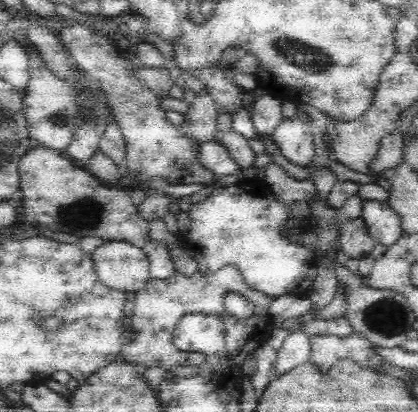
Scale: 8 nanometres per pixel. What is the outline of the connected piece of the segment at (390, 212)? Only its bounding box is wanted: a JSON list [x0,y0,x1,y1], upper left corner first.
[360,199,402,248]

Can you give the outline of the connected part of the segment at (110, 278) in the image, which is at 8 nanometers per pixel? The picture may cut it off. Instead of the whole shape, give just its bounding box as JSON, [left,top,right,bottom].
[92,241,151,293]

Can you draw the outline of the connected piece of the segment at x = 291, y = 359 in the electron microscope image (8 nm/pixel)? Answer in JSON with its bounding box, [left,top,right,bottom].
[271,329,311,382]

